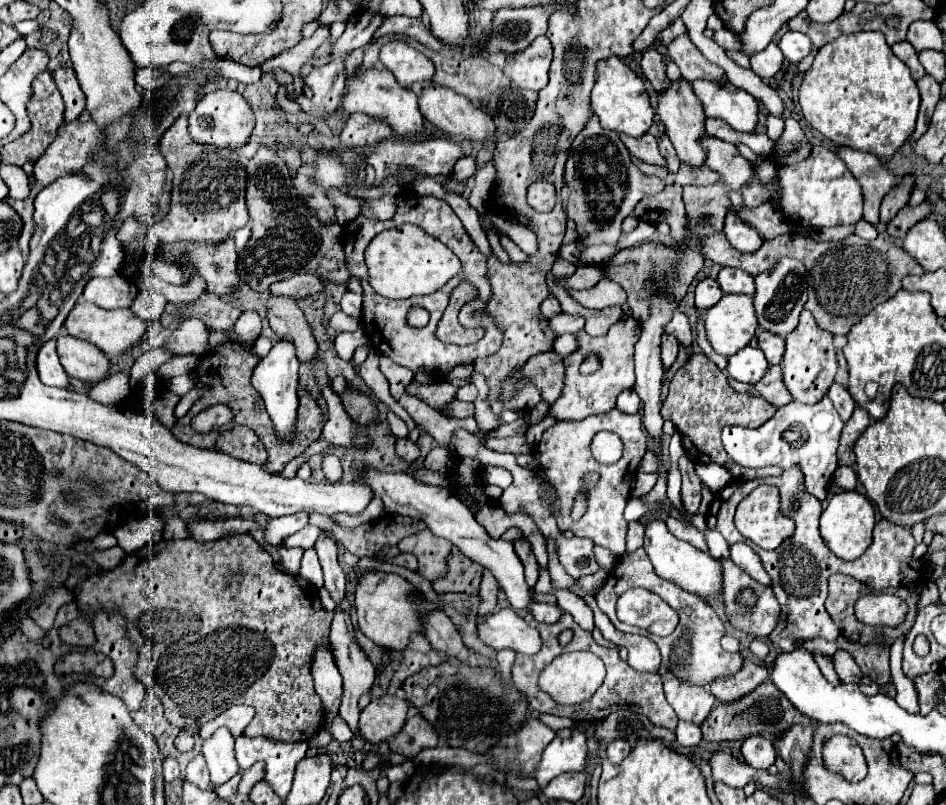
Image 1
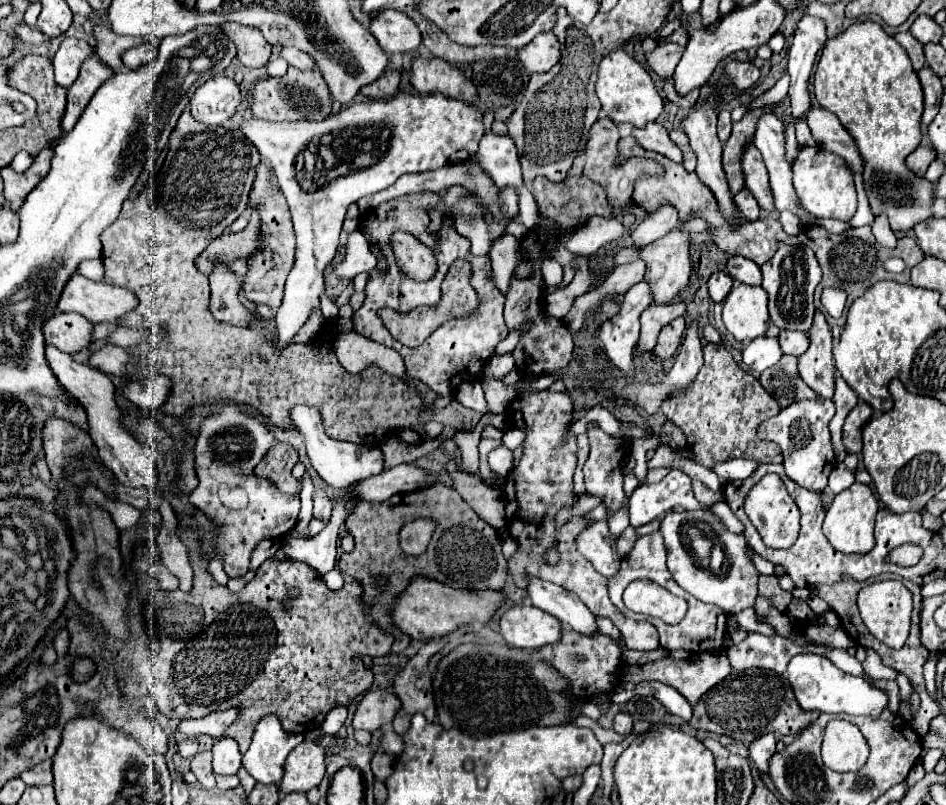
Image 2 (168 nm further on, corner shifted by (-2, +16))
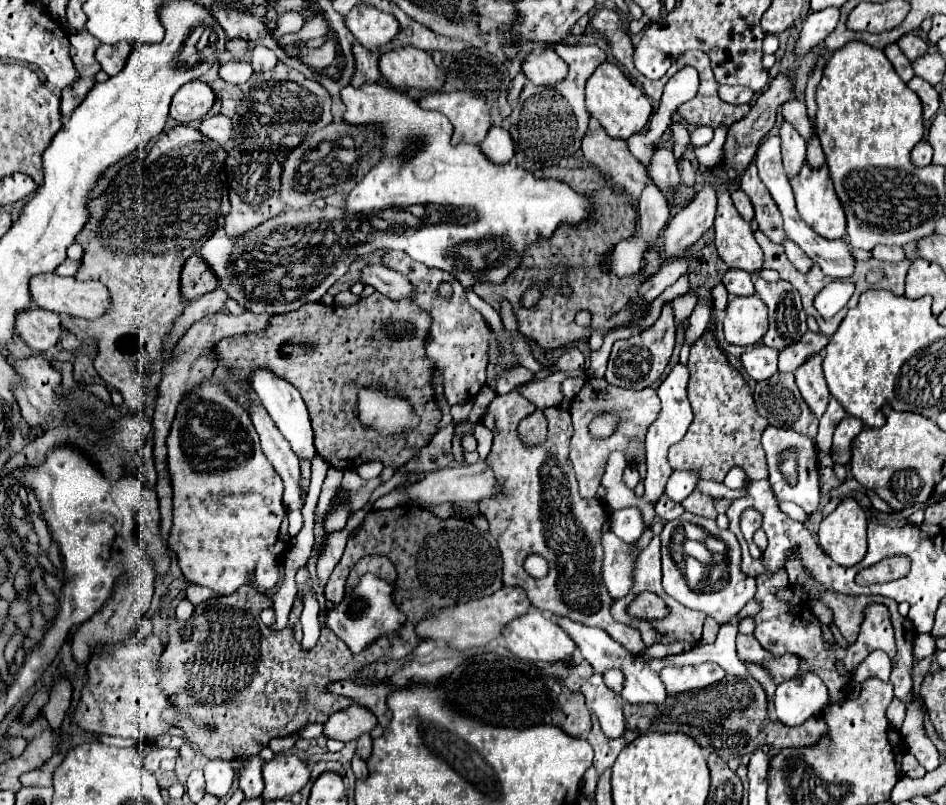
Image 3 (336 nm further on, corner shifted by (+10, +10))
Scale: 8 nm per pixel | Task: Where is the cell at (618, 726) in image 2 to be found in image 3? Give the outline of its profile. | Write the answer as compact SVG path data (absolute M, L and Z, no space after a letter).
M594 674L588 682L584 682L580 692L586 696L586 702L588 706L592 706L592 712L596 712L602 732L608 738L622 736L624 734L624 716L622 716L624 702L616 692L606 688L602 674Z

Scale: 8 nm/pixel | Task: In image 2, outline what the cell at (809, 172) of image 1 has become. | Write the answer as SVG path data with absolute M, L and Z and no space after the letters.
M802 148L794 160L794 188L802 206L816 218L836 218L848 222L856 214L856 188L846 162L822 148Z

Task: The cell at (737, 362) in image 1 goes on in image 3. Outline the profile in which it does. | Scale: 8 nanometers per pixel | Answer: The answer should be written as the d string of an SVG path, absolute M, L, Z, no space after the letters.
M756 344L742 354L742 366L754 380L766 380L778 370L778 352L764 344Z

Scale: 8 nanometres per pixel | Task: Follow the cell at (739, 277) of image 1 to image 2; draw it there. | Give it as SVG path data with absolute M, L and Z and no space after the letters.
M732 256L728 260L726 272L742 284L750 284L750 286L758 286L762 284L762 274L760 274L760 266L754 264L752 260L746 260L744 256Z

